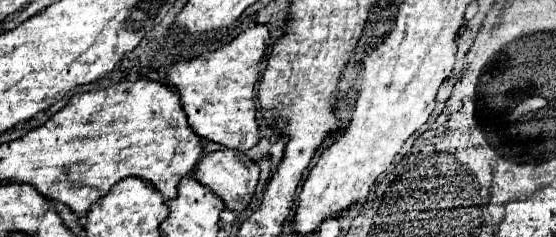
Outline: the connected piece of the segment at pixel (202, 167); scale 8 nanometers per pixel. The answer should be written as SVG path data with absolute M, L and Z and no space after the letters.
M217 150L211 154L205 154L201 158L201 162L195 166L193 170L193 178L201 184L205 184L207 188L211 188L213 194L217 194L225 206L233 212L243 212L249 204L249 200L255 194L255 186L259 182L259 166L243 152L237 150Z

